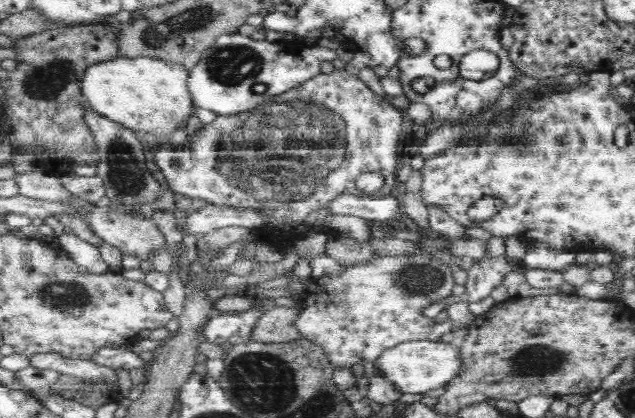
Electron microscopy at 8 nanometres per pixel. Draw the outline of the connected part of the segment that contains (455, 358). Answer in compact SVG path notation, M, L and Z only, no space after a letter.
M408 341L388 349L374 363L384 369L388 379L405 394L424 394L444 387L455 379L464 367L463 349L453 347L450 343L432 343L430 341Z

